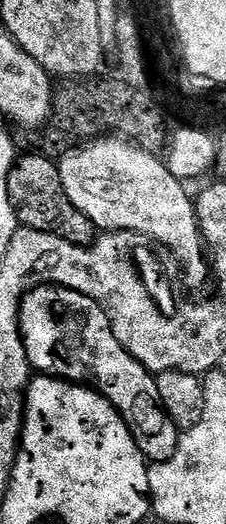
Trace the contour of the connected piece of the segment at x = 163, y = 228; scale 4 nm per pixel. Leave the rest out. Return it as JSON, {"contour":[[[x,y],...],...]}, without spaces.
{"contour":[[[104,135],[80,145],[77,149],[70,149],[66,155],[58,158],[57,164],[65,195],[69,195],[73,207],[77,207],[81,215],[93,222],[96,230],[140,233],[148,242],[160,241],[184,265],[183,277],[189,288],[199,289],[209,281],[209,257],[205,252],[203,233],[199,230],[195,201],[187,194],[188,186],[177,180],[156,154],[146,153],[138,145],[118,136]]]}

